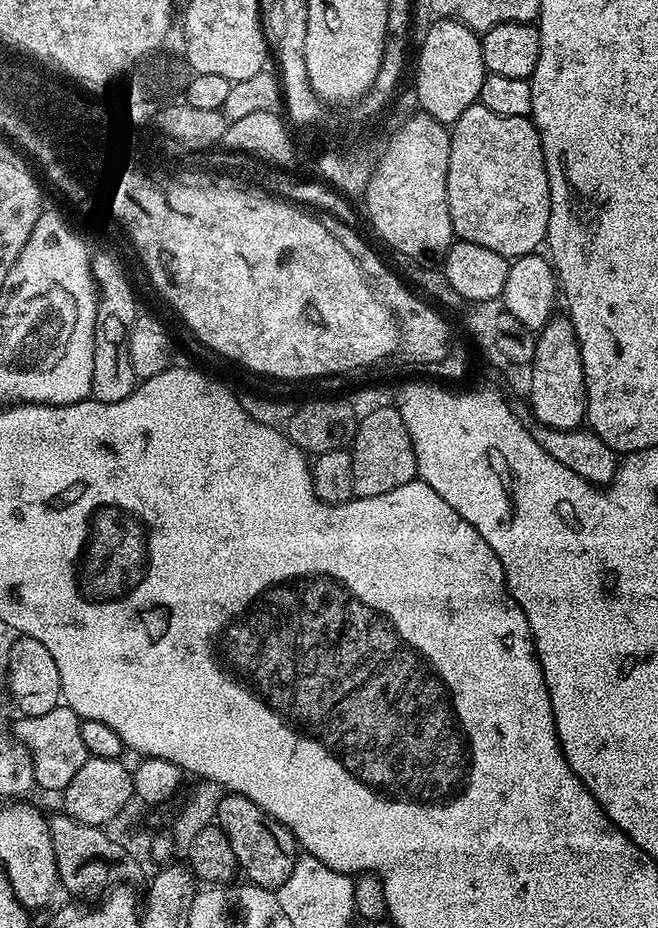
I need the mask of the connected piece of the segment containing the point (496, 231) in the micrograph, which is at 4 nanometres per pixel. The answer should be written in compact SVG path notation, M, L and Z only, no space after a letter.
M474 103L451 125L446 198L456 240L478 242L509 258L531 256L545 243L550 186L540 132L527 116L503 116Z

